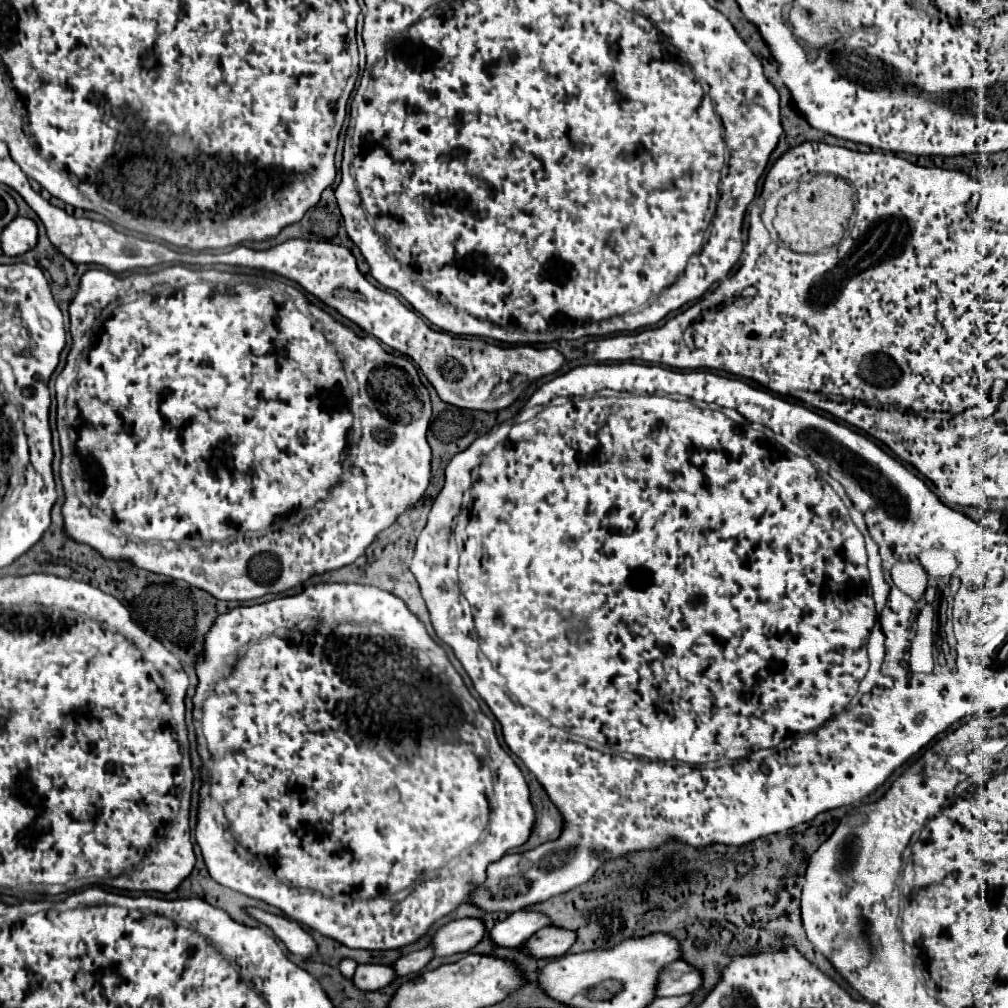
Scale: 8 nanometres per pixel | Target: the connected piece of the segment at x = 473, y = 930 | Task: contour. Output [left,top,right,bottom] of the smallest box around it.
[432,918,484,958]

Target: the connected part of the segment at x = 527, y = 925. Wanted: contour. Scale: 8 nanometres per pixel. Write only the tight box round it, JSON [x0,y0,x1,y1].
[490,910,548,948]

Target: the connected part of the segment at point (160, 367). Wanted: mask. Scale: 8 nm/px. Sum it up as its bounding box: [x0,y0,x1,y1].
[56,264,452,600]

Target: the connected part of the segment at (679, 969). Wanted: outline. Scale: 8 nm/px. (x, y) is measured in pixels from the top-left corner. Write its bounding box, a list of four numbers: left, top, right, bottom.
[656,960,700,998]

